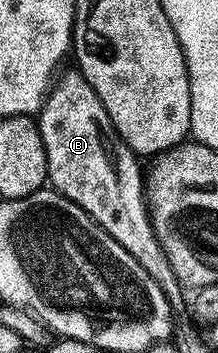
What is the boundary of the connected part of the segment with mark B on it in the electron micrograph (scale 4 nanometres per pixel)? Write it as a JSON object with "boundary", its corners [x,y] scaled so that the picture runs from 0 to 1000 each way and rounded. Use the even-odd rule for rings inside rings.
{"boundary":[[[326,198],[266,224],[174,326],[170,348],[211,419],[220,513],[239,535],[413,606],[514,680],[720,799],[789,875],[821,875],[849,819],[702,657],[661,567],[642,456],[523,365],[495,365],[491,385],[472,380],[454,351],[505,354],[509,337],[440,261],[358,201]]]}

